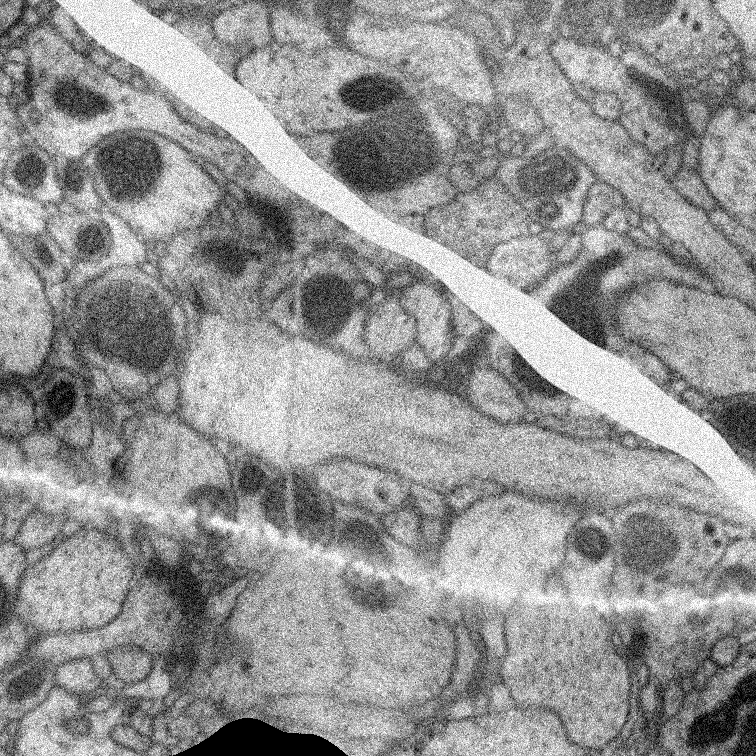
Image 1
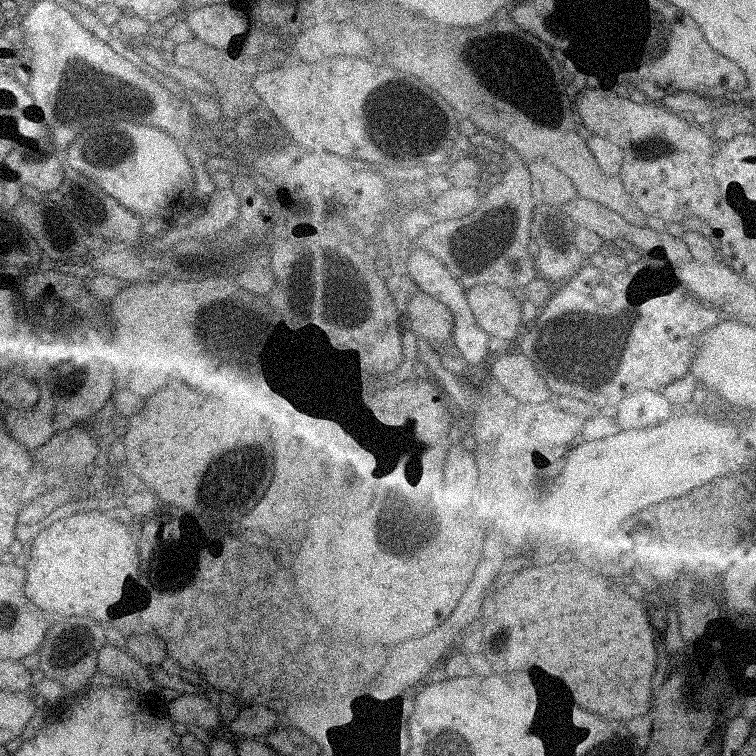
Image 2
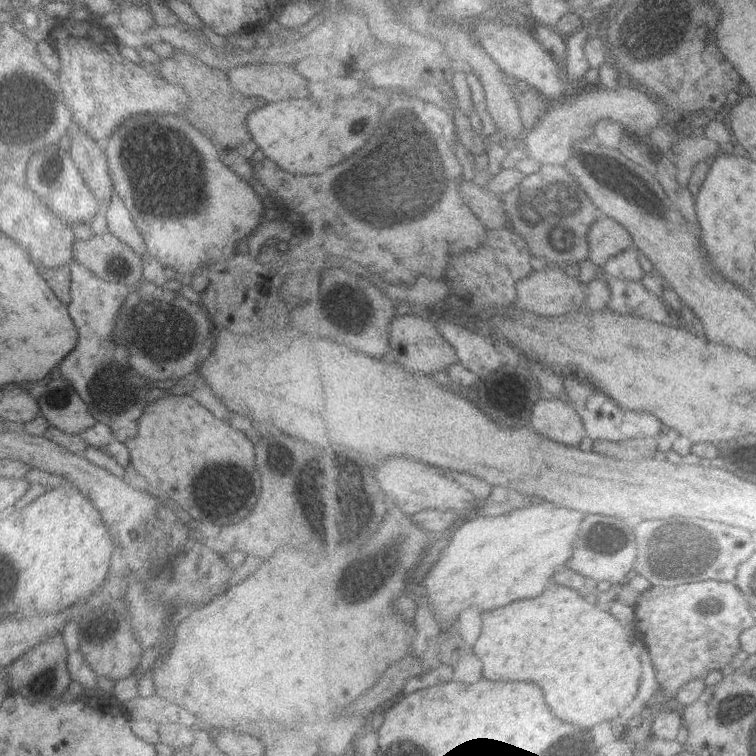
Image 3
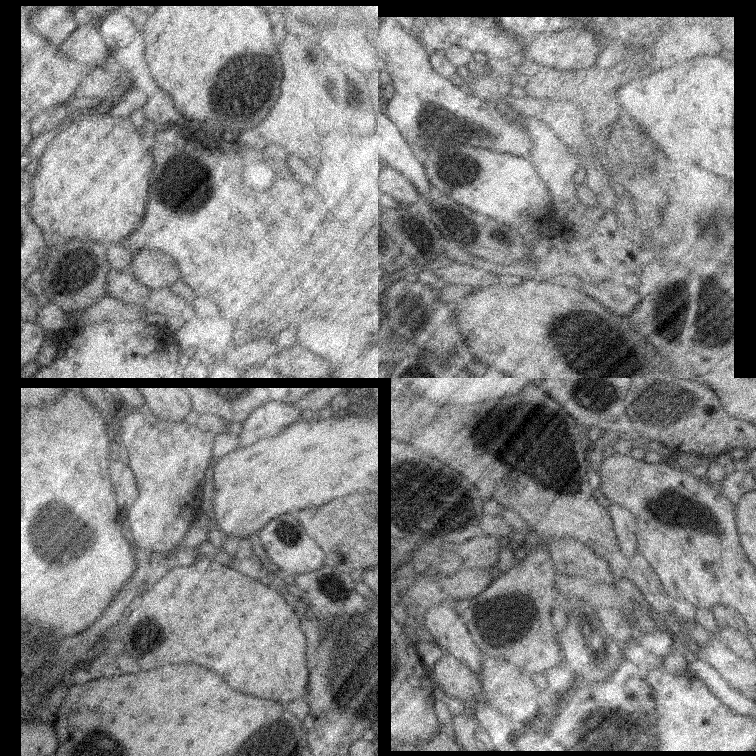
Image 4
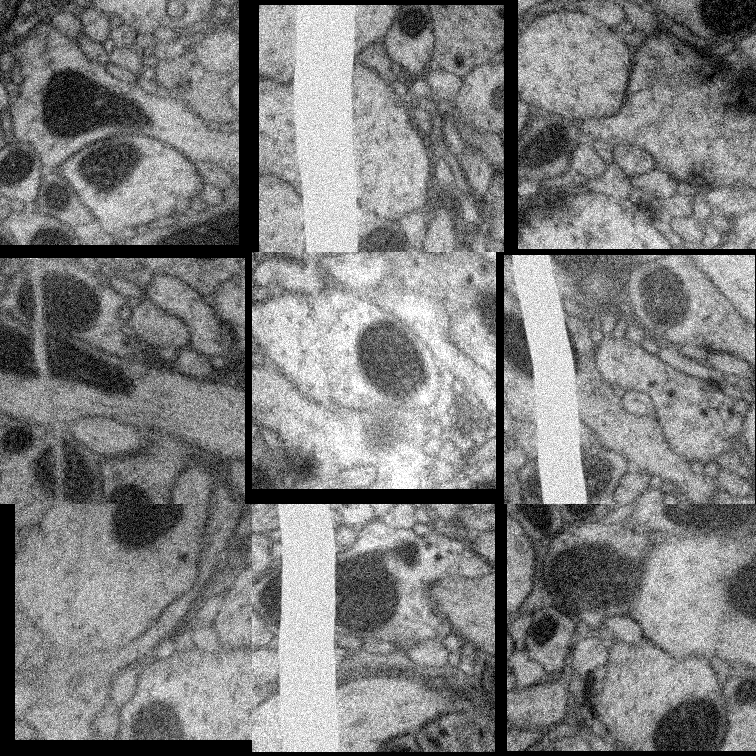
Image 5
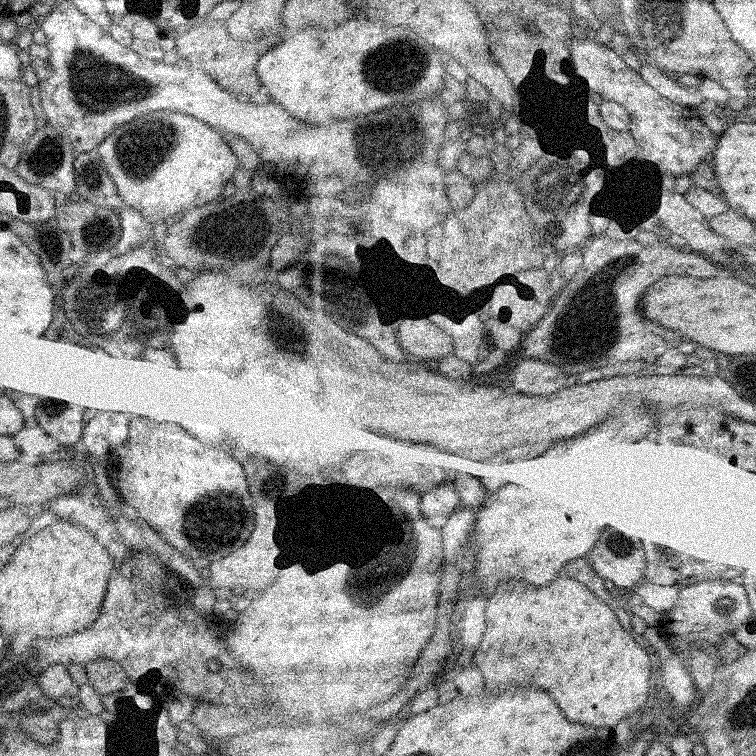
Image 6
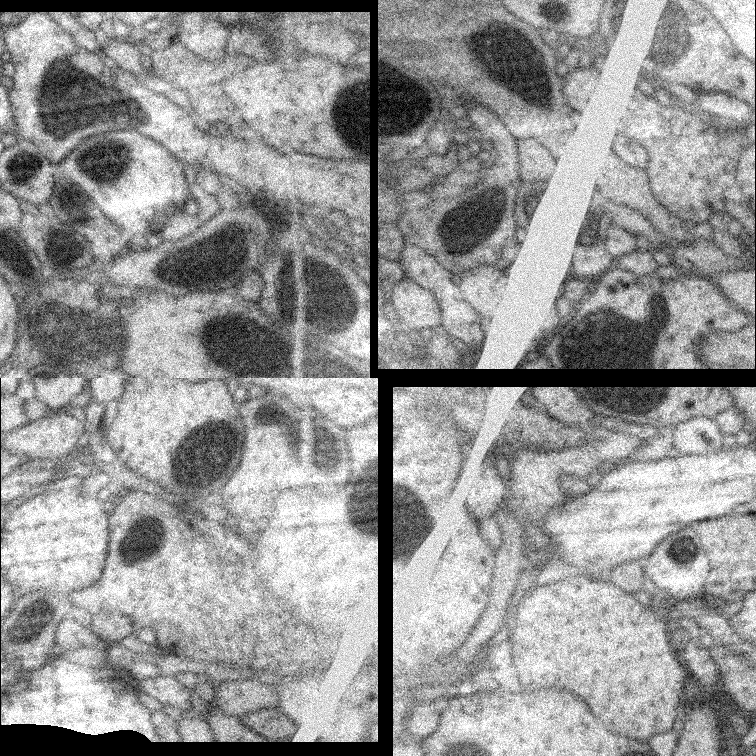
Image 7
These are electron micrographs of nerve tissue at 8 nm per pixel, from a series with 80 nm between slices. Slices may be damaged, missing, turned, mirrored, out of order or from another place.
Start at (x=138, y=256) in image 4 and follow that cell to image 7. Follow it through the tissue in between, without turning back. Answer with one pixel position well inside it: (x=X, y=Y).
(x=111, y=627)

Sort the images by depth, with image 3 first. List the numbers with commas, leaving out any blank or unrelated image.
3, 1, 6, 5, 7, 2, 4

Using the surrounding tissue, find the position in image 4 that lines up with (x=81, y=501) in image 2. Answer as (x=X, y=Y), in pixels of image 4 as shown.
(x=94, y=107)

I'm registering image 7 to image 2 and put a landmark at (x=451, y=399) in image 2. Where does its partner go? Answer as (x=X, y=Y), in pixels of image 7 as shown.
(x=466, y=406)

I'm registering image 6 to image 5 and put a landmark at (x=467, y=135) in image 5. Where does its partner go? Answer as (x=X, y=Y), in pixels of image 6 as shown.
(x=695, y=633)

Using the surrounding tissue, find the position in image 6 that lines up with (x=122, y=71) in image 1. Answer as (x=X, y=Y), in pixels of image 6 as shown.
(x=151, y=50)

